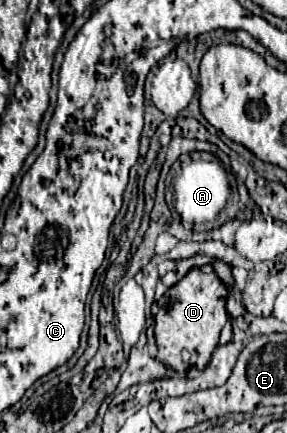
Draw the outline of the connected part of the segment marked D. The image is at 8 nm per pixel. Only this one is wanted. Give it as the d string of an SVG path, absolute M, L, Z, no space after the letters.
M198 267L190 269L176 285L172 285L158 301L158 313L154 317L154 337L158 343L156 359L174 369L180 377L190 367L204 369L218 347L218 335L228 321L226 311L226 285L212 273L206 275Z

